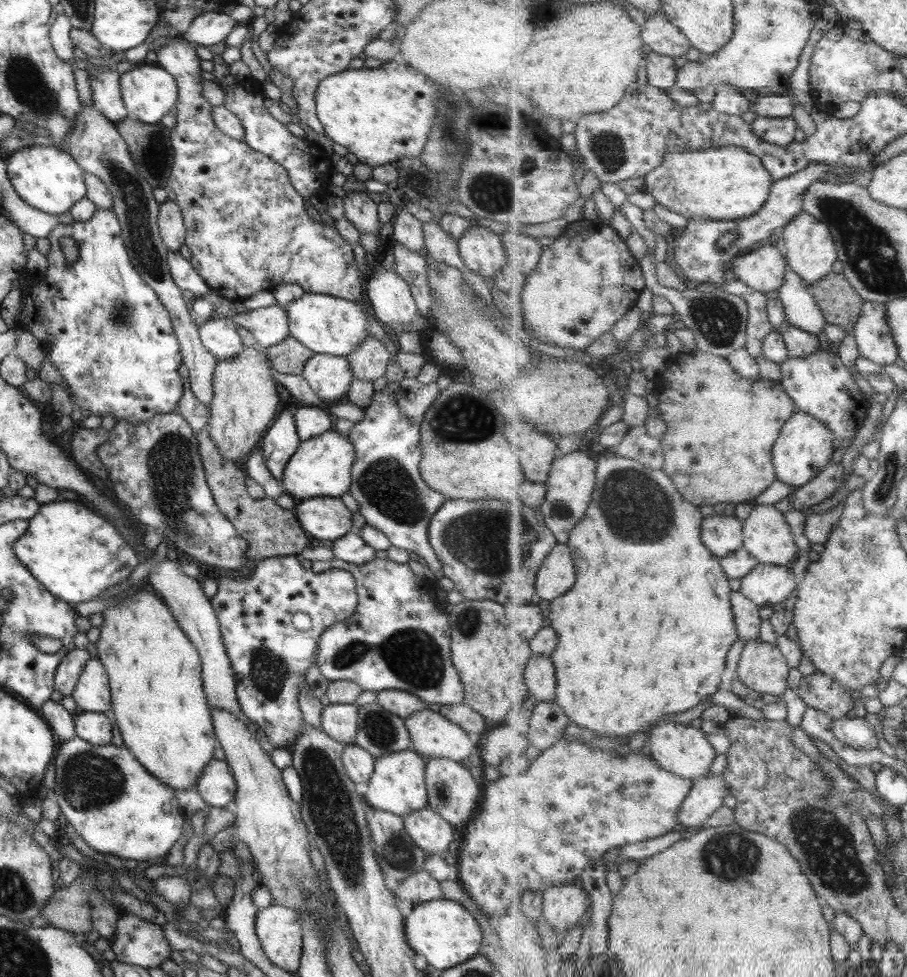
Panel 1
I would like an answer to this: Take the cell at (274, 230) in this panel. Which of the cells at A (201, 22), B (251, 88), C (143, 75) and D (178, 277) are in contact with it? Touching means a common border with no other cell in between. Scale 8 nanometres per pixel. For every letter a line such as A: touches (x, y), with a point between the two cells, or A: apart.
A: touches (185, 40)
B: touches (276, 163)
C: touches (173, 80)
D: touches (199, 275)

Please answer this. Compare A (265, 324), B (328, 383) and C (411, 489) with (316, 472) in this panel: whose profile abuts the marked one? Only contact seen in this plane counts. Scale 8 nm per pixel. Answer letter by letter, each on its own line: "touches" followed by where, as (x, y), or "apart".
A: apart
B: apart
C: touches (352, 460)

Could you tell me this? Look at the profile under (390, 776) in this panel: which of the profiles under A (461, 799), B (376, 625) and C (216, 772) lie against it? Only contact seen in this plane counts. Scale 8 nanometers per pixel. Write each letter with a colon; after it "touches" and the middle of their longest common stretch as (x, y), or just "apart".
A: touches (424, 784)
B: apart
C: apart

